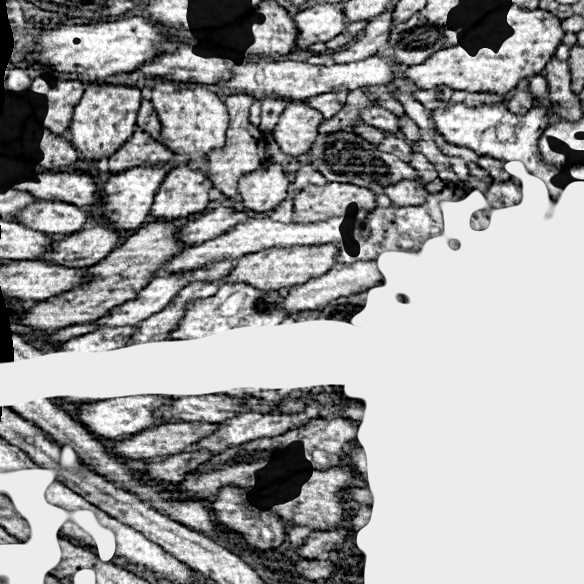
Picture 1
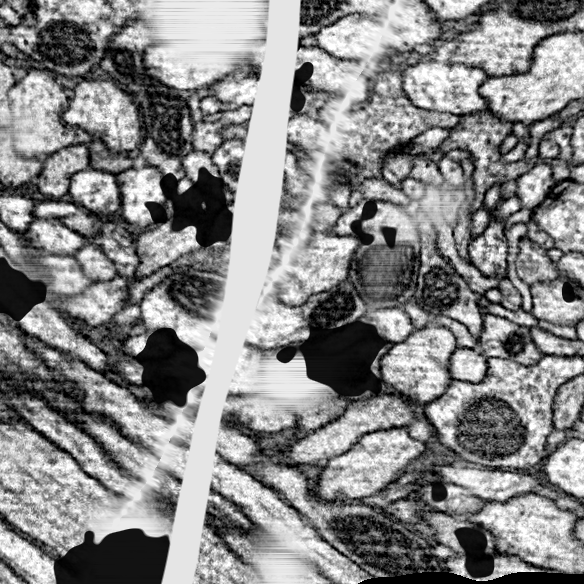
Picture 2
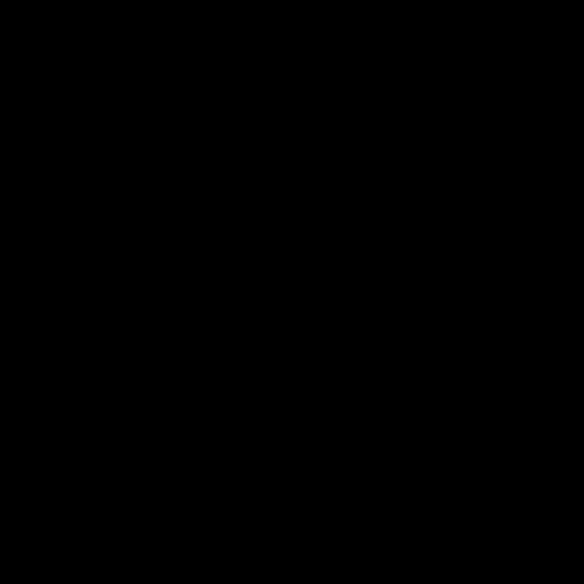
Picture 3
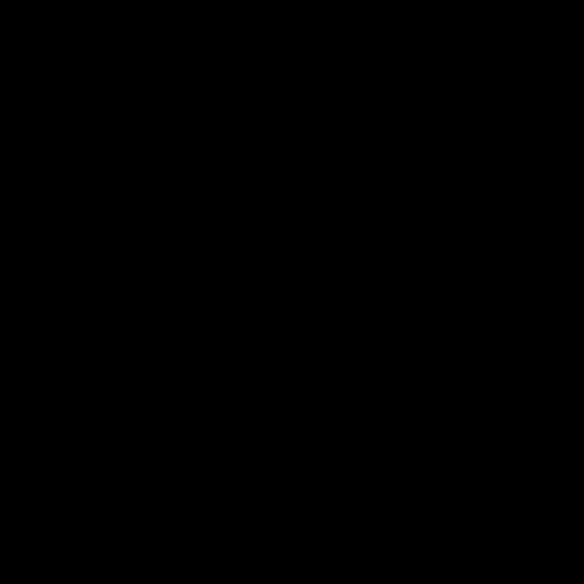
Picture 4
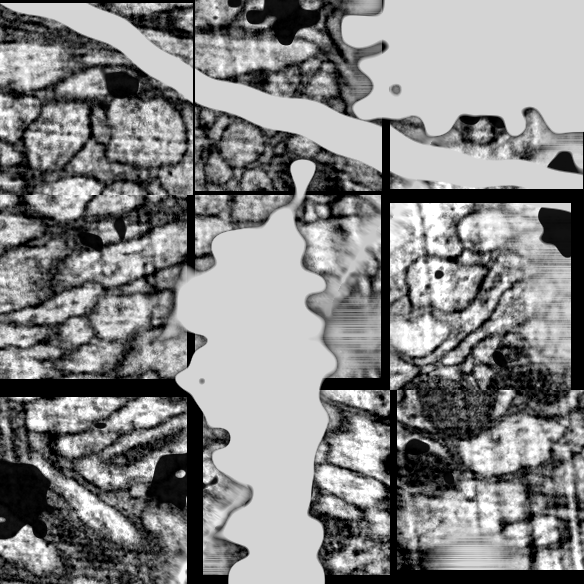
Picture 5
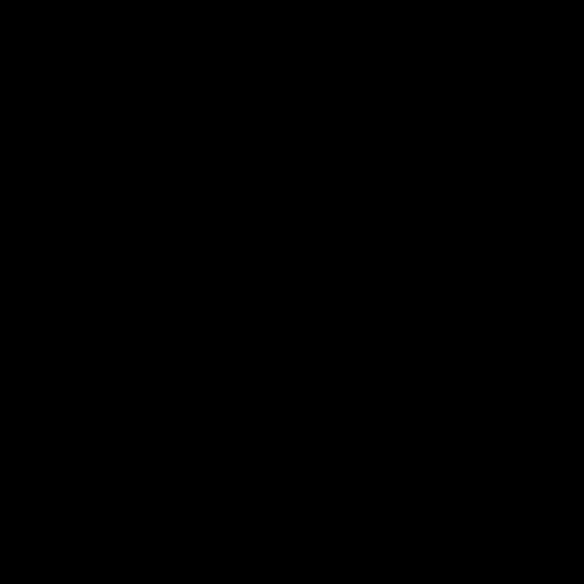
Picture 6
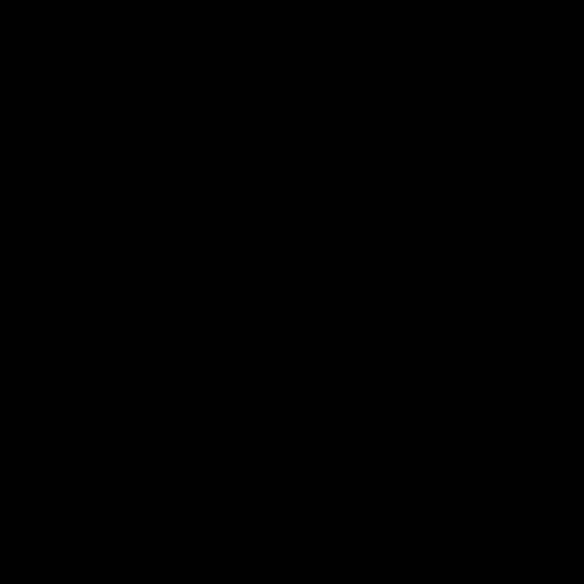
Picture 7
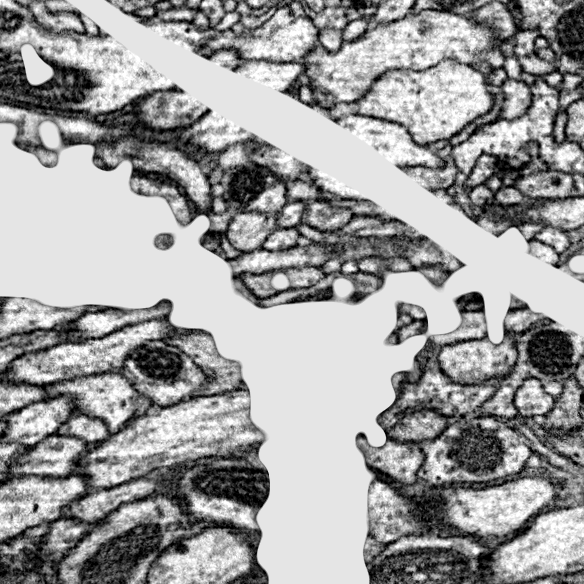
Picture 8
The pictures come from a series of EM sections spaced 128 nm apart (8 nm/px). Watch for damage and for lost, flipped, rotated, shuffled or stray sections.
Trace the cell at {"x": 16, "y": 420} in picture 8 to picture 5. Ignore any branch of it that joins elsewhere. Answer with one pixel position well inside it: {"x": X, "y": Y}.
{"x": 76, "y": 303}

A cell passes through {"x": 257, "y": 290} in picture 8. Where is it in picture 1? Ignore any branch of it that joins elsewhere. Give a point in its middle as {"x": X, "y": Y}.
{"x": 317, "y": 204}

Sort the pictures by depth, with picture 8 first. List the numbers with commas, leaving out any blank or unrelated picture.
8, 5, 1, 2

